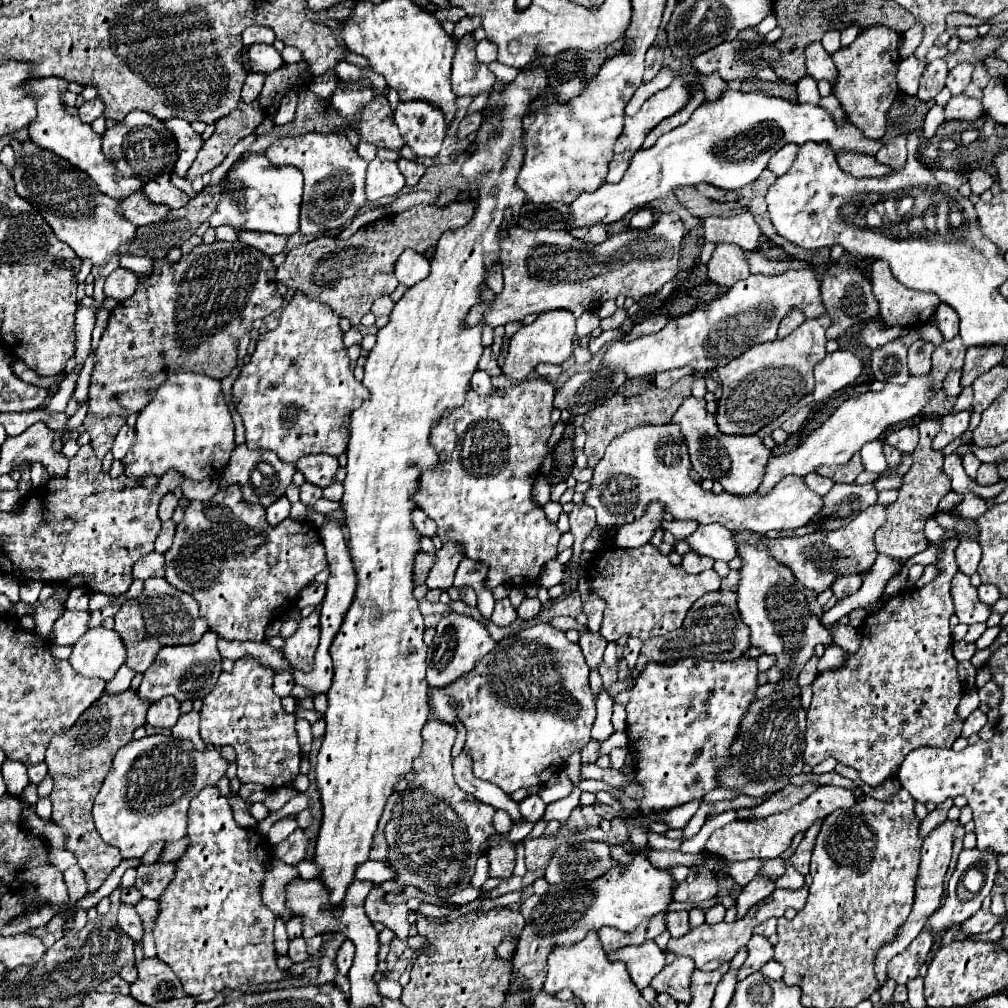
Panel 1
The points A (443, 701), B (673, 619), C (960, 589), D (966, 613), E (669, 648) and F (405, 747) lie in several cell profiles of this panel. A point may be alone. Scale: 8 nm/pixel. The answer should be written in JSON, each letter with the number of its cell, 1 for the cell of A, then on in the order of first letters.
{"A":1,"B":2,"C":3,"D":3,"E":4,"F":5}

